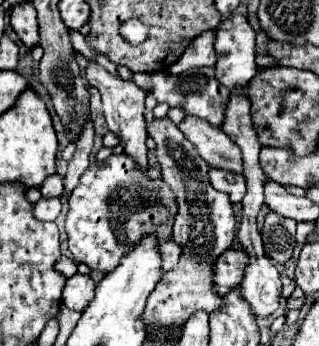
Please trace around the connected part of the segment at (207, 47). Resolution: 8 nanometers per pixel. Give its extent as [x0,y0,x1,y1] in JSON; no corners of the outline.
[170,32,216,74]

